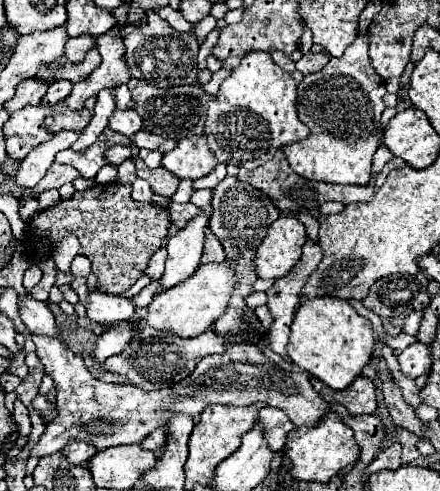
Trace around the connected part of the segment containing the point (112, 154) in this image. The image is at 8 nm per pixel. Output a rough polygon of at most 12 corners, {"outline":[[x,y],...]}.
{"outline":[[113,145],[105,151],[111,165],[131,157],[129,145]]}

